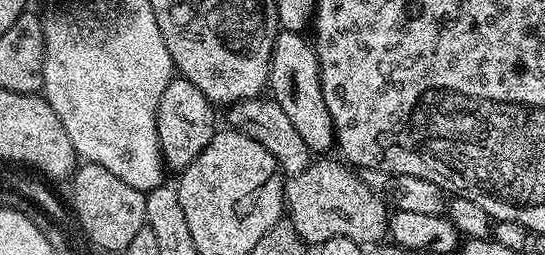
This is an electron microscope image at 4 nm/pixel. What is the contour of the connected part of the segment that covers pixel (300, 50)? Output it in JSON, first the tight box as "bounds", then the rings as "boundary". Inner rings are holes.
{"bounds":[267,30,335,153],"boundary":[[[280,30],[276,35],[270,53],[267,89],[270,98],[277,101],[277,105],[284,110],[306,147],[313,153],[325,153],[330,146],[334,146],[335,127],[332,125],[332,115],[325,108],[314,46],[303,38],[305,37],[300,32],[295,31]]]}

